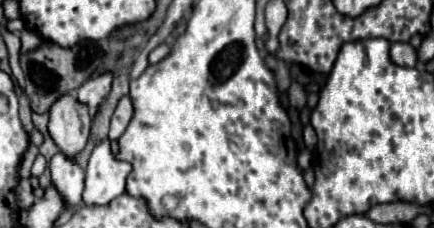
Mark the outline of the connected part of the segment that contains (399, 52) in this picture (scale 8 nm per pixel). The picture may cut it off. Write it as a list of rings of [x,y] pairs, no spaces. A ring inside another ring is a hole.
[[[395,42],[389,48],[391,62],[397,66],[417,66],[417,52],[407,42]]]

